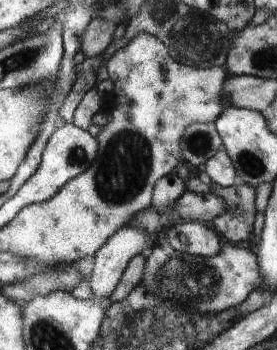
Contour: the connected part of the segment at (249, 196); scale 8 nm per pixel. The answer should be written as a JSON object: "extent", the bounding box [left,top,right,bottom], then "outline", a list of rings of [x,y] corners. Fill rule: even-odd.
{"extent":[211,180,255,242],"outline":[[[237,180],[230,187],[213,182],[211,193],[221,197],[227,208],[216,216],[211,225],[221,234],[225,242],[243,242],[253,234],[253,218],[255,218],[255,190],[253,186]]]}

